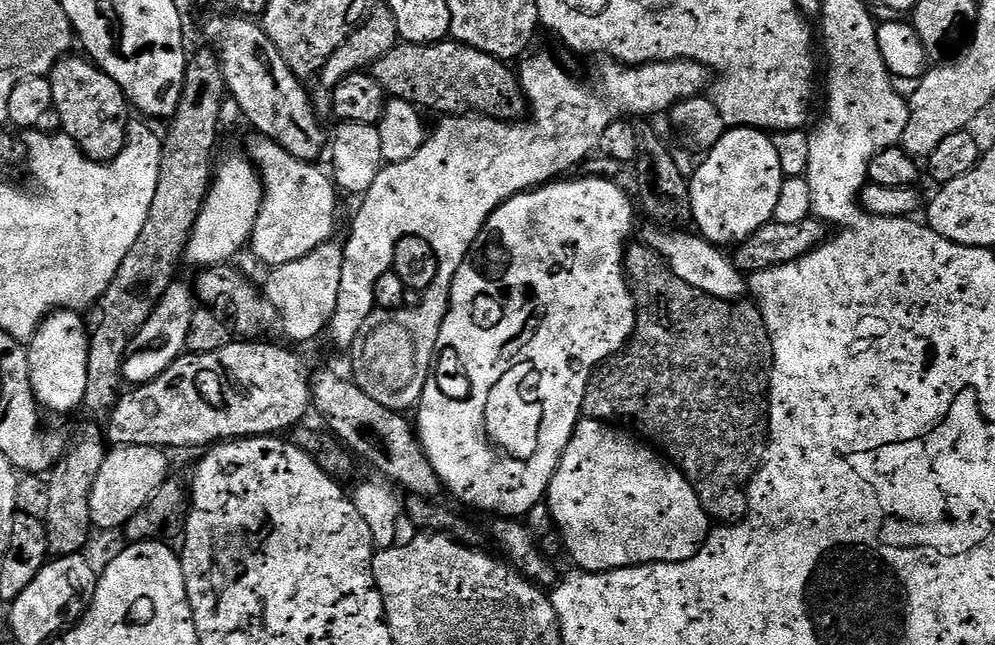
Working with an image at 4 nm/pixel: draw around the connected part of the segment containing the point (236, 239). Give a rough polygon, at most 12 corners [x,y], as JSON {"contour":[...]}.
{"contour":[[247,155],[219,161],[187,263],[228,264],[263,197]]}

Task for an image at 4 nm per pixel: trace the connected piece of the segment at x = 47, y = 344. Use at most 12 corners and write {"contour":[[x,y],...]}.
{"contour":[[79,311],[48,313],[28,349],[41,409],[83,405],[90,343]]}

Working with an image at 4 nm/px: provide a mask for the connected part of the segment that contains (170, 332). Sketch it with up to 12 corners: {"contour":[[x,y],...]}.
{"contour":[[174,282],[130,342],[123,379],[149,384],[185,355],[194,292]]}

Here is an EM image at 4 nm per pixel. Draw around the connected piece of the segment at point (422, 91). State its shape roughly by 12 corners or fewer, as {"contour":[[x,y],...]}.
{"contour":[[449,38],[398,42],[370,74],[391,99],[515,122],[505,61]]}

